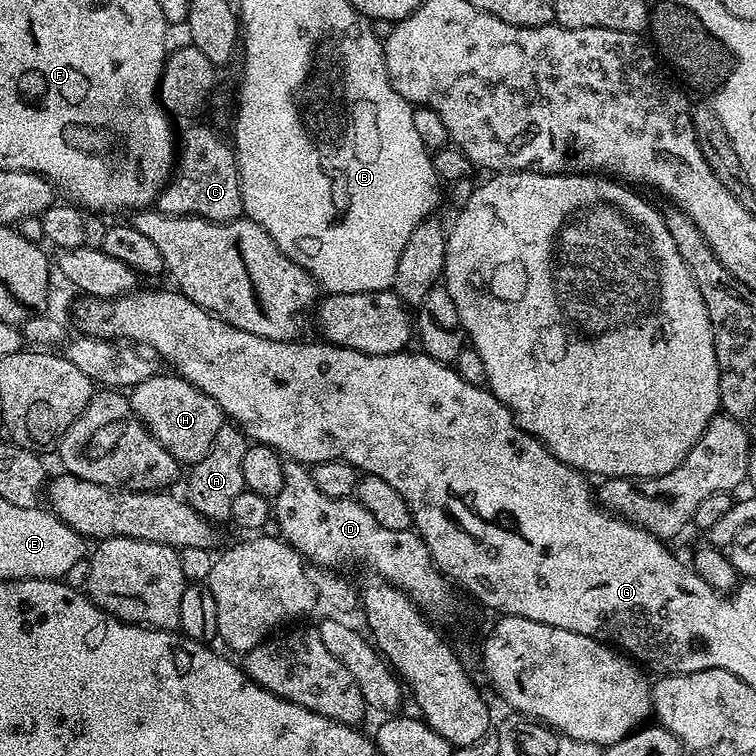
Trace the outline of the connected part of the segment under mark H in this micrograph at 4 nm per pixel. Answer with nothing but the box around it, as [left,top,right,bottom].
[130,374,226,466]

